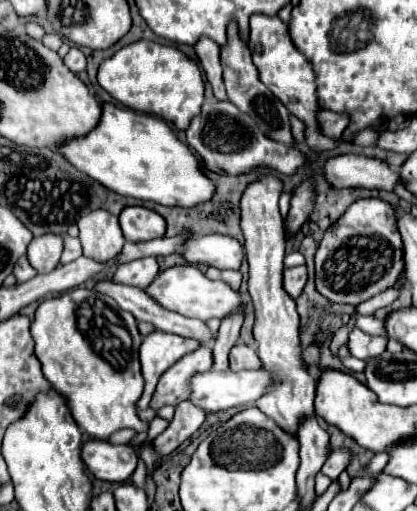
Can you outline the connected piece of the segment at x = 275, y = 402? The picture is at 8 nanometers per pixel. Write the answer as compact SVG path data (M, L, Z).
M274 173L260 175L250 183L240 199L240 227L244 233L246 259L250 265L248 291L254 303L254 341L258 345L258 357L266 371L270 371L272 385L256 401L256 407L270 415L282 429L296 435L302 417L314 413L314 391L316 381L308 373L306 361L302 359L302 345L298 335L298 313L296 303L286 295L282 287L282 259L286 253L286 239L282 231L282 215L278 211L278 197L282 193L282 181Z

